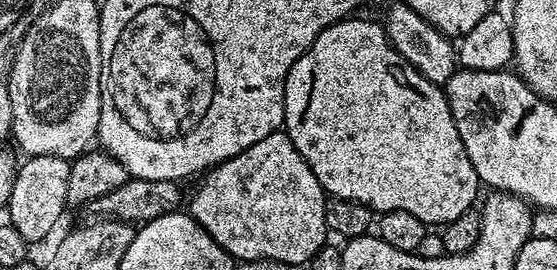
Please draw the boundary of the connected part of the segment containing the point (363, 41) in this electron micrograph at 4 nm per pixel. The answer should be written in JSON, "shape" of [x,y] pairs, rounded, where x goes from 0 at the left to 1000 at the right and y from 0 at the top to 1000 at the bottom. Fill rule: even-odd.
{"shape":[[[643,59],[605,70],[596,93],[585,93],[560,167],[519,244],[512,352],[504,363],[506,474],[519,500],[530,556],[548,589],[548,604],[555,604],[562,648],[569,648],[569,678],[576,678],[582,719],[621,744],[639,744],[680,796],[698,781],[734,781],[734,796],[749,796],[749,811],[756,811],[768,841],[799,837],[820,811],[820,796],[840,785],[851,763],[846,756],[851,752],[860,700],[864,704],[856,633],[849,633],[849,604],[842,604],[842,574],[835,574],[835,530],[828,530],[828,500],[820,500],[820,470],[806,411],[803,348],[790,319],[770,307],[770,293],[756,278],[756,263],[749,263],[734,233],[727,233],[727,219],[720,219],[716,193],[702,174],[695,122],[679,74],[650,78]]]}

